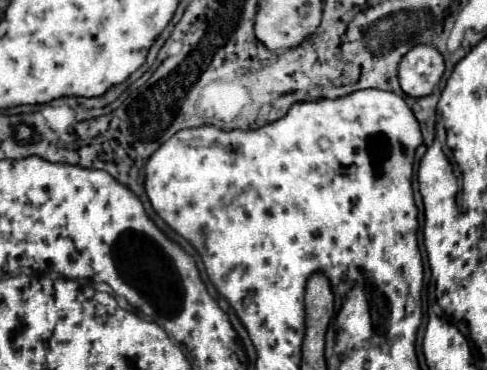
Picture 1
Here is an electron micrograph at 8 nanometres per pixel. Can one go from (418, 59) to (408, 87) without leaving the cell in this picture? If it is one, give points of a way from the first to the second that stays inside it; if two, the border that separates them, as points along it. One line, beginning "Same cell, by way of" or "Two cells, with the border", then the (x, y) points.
Same cell, by way of (412, 62)

